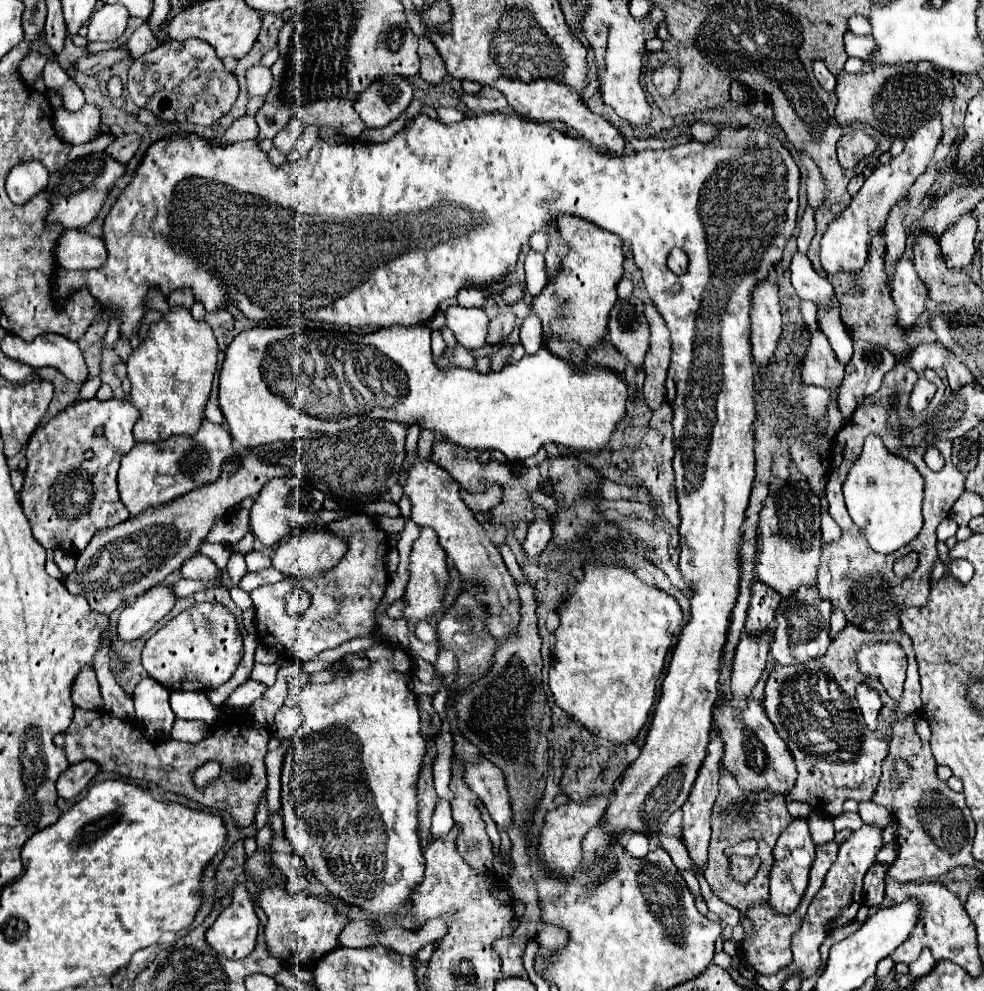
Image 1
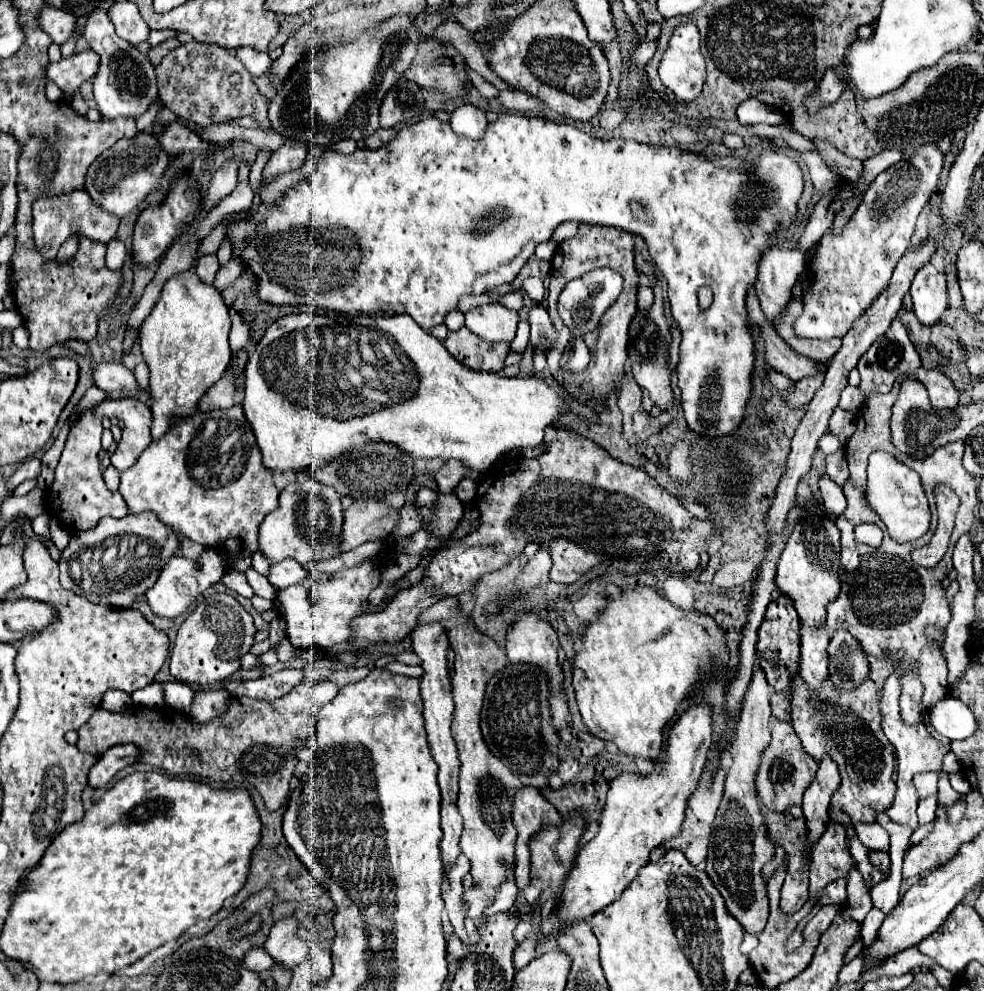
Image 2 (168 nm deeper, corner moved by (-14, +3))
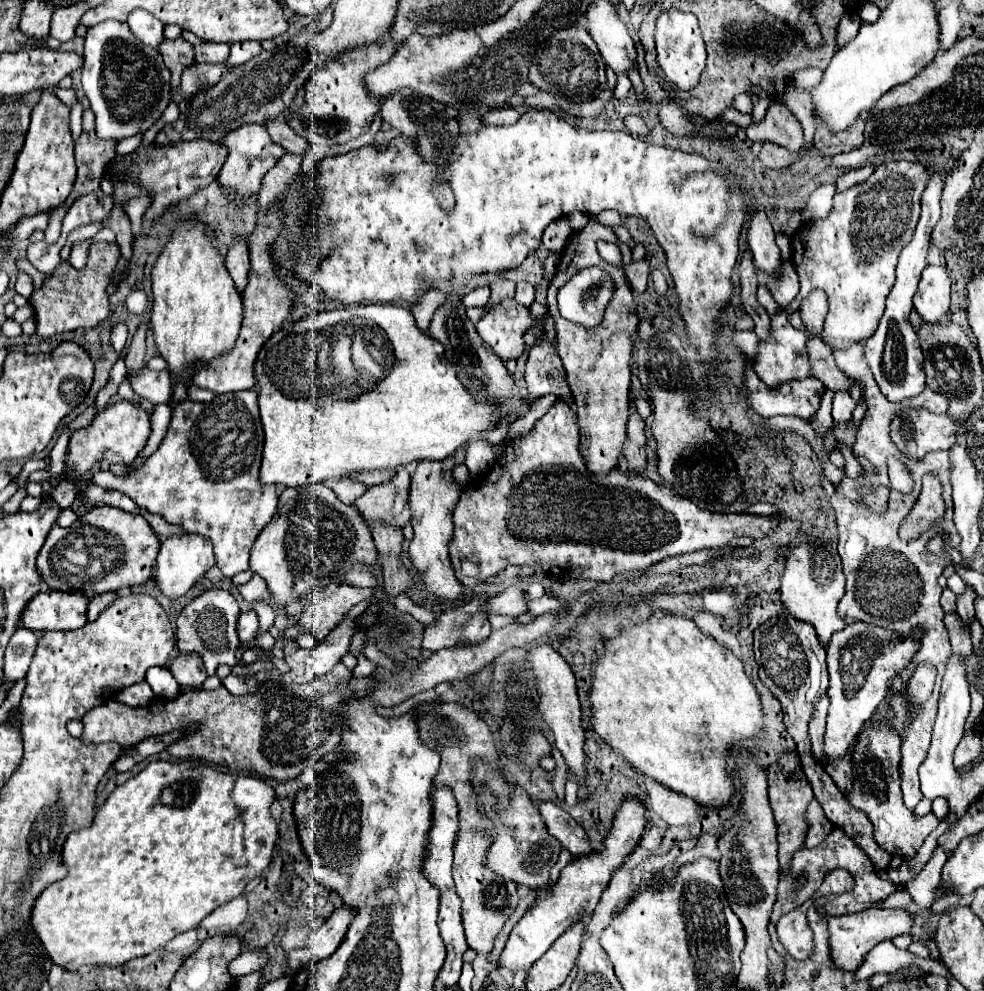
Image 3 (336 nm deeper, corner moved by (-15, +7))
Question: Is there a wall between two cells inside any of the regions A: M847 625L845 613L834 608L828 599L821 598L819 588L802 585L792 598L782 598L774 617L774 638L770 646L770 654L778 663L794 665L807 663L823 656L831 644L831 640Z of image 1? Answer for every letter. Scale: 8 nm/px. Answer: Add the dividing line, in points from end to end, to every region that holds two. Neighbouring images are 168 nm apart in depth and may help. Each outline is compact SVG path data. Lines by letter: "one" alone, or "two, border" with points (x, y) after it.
A: two, border (834, 608), (829, 618), (829, 635), (831, 639)

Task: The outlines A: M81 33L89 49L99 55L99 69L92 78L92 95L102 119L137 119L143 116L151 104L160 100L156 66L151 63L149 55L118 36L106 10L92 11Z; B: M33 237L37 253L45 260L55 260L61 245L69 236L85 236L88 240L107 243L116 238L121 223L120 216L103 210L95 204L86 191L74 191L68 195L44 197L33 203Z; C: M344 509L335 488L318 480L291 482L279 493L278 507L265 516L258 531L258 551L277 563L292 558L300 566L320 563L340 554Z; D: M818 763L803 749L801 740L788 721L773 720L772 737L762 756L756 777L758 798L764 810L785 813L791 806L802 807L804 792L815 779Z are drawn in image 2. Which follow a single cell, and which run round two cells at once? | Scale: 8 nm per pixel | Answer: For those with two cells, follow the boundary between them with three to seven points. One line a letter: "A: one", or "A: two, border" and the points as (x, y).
A: one
B: one
C: one
D: one

